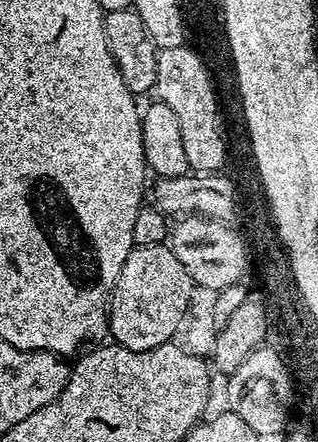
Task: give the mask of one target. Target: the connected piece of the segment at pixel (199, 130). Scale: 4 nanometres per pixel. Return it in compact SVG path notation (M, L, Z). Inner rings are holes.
M192 46L160 49L157 52L155 95L166 103L179 120L183 132L183 149L190 168L197 173L217 173L225 163L225 135L221 132L221 111L217 108L217 91L209 67L191 49Z

